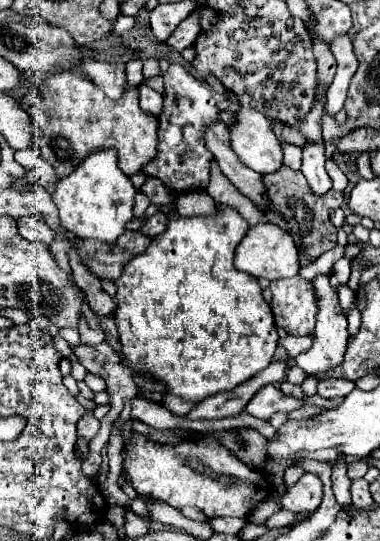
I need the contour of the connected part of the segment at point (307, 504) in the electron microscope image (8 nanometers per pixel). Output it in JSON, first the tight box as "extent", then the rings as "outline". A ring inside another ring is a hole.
{"extent":[281,473,323,511],"outline":[[[305,473],[287,493],[281,497],[283,509],[289,511],[315,511],[323,499],[323,483],[319,475]]]}

